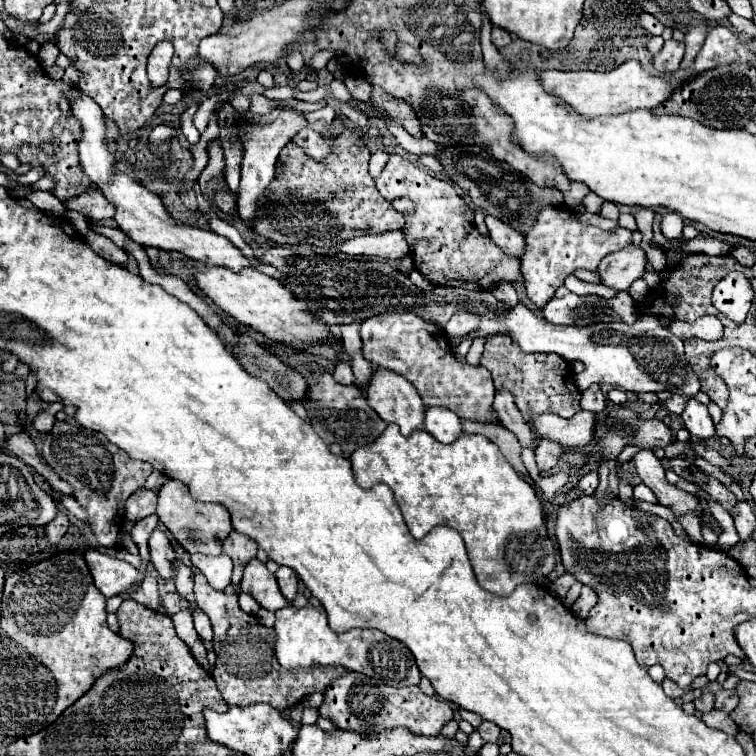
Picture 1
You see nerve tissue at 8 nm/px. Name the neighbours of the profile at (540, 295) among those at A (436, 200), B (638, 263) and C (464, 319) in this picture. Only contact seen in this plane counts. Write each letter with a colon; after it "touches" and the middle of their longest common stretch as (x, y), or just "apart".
A: touches (520, 266)
B: touches (612, 252)
C: apart

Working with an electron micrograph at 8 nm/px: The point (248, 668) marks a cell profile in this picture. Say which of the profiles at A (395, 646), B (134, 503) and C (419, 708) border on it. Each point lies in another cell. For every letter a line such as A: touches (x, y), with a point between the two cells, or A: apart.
A: touches (301, 666)
B: apart
C: touches (334, 679)

